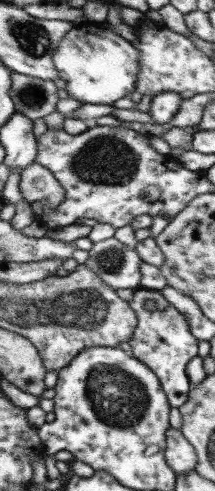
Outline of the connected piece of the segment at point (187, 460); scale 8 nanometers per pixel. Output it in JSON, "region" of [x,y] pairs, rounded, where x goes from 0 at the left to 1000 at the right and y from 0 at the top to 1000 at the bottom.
{"region":[[[781,870],[772,878],[767,931],[781,949],[823,965],[865,965],[902,959],[916,943],[916,925],[842,876]]]}

